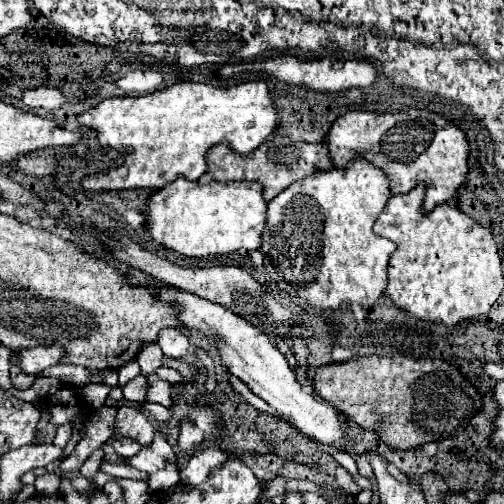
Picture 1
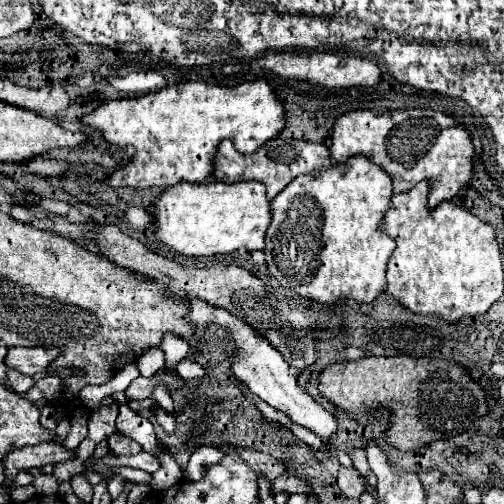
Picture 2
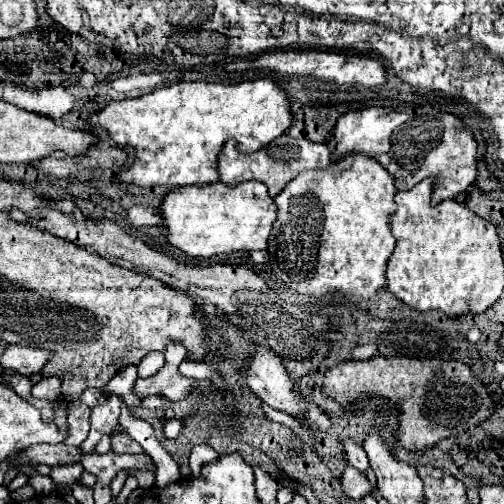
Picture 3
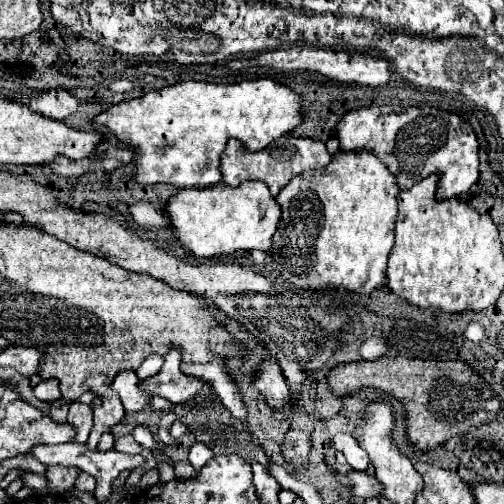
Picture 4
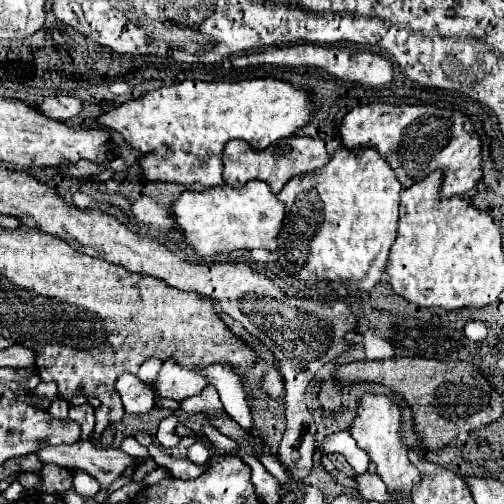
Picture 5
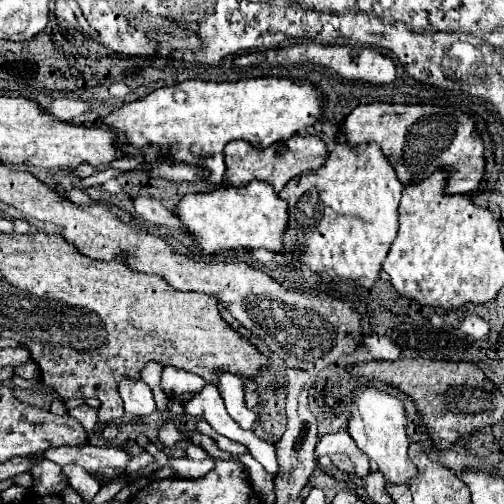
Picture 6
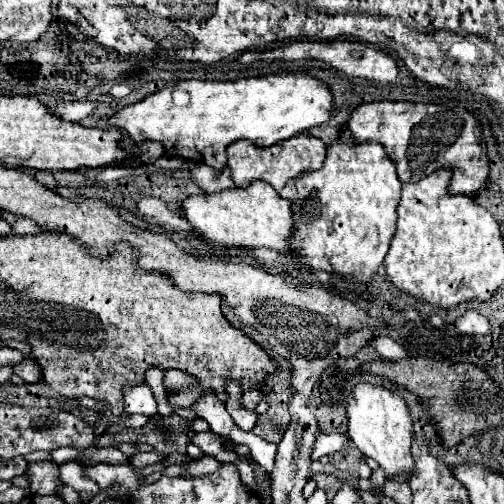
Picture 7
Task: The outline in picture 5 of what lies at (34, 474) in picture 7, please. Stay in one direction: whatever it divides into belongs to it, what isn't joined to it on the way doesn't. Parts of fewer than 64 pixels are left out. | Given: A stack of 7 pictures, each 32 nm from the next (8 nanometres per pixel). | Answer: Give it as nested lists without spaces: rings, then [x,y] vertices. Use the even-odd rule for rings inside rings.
[[[42,462],[42,468],[36,474],[42,480],[40,492],[44,494],[64,494],[72,486],[72,476],[55,464]]]

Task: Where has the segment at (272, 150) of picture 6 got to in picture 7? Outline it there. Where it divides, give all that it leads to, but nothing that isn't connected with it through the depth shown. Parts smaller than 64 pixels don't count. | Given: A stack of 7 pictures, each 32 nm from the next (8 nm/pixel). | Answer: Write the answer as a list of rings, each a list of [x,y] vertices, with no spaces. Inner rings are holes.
[[[298,134],[292,136],[284,142],[278,142],[268,148],[254,146],[250,140],[236,140],[234,144],[228,146],[228,168],[232,170],[232,180],[236,186],[246,188],[254,180],[264,180],[276,188],[276,192],[282,190],[282,186],[290,180],[296,178],[298,174],[306,170],[316,170],[322,166],[324,156],[326,156],[326,146],[320,138],[308,136],[308,134]]]

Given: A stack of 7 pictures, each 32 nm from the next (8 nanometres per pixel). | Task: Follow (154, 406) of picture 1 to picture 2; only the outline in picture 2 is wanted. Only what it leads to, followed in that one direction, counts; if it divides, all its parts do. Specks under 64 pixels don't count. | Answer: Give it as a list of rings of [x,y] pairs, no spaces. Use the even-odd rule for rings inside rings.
[[[160,406],[154,407],[153,412],[157,423],[161,425],[167,434],[172,434],[176,429],[174,416],[168,414]]]

